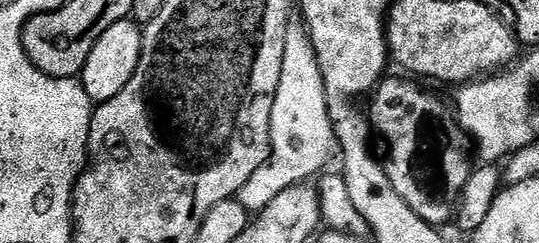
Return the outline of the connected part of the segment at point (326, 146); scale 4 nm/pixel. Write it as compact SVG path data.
M300 20L288 23L282 76L278 80L278 92L270 112L270 144L272 154L268 157L268 165L258 168L258 172L254 172L254 176L242 184L238 195L238 201L250 212L265 210L270 200L286 192L286 188L307 183L327 171L328 161L332 154L334 158L338 150L322 72L316 59L316 49L312 47L312 35Z

